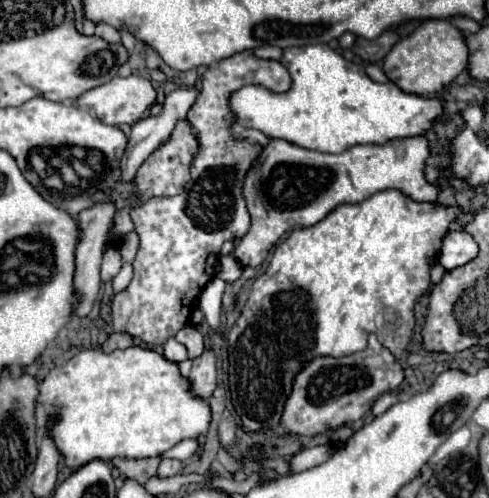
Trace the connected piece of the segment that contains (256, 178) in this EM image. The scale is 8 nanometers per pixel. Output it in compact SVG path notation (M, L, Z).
M423 136L413 138L399 138L391 140L387 144L357 144L347 148L341 154L325 154L317 150L307 150L301 146L295 146L285 140L269 138L269 144L263 148L263 152L257 156L255 164L251 166L251 172L247 172L243 182L243 196L247 202L247 210L251 216L251 228L249 232L237 242L233 256L243 264L257 268L263 264L267 254L275 248L279 238L289 232L295 226L313 226L321 222L327 214L331 214L339 204L359 204L381 190L399 190L407 198L415 202L435 202L439 196L437 186L429 184L425 180L425 160L429 156L429 144Z

